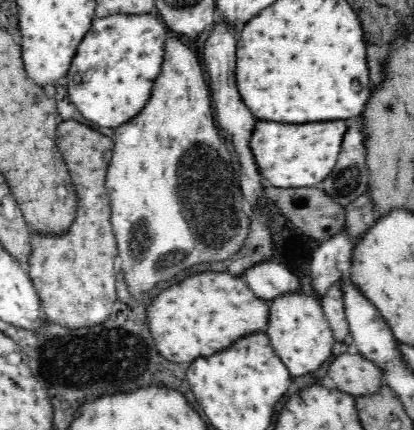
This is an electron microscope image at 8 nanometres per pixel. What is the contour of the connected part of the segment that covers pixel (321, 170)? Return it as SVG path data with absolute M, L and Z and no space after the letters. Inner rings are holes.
M259 121L253 131L251 149L261 169L261 175L269 179L275 187L281 189L311 188L311 185L318 187L317 183L327 179L327 175L333 171L345 133L347 133L347 121L305 123L305 125Z

